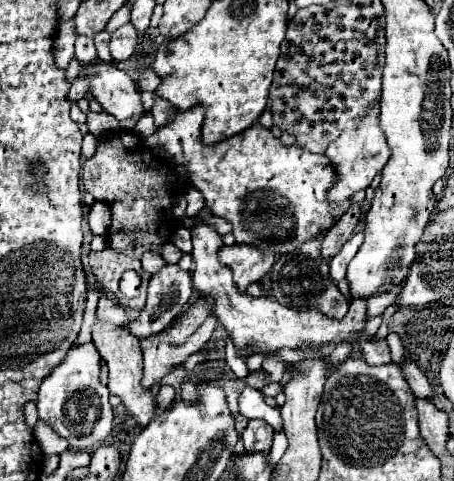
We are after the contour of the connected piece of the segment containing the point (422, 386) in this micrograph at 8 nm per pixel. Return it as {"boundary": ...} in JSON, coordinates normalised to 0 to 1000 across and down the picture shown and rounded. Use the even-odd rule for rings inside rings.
{"boundary":[[[896,740],[896,748],[892,748],[892,761],[883,761],[888,765],[888,773],[896,778],[896,790],[901,790],[901,802],[905,802],[905,811],[914,815],[914,823],[923,823],[923,827],[932,827],[932,832],[949,832],[954,827],[954,807],[949,807],[949,798],[941,794],[941,786],[936,786],[936,778],[914,761],[914,753]]]}

